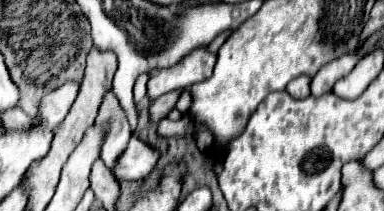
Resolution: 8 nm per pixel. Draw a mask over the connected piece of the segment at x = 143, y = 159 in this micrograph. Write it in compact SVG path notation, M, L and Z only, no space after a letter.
M133 135L129 141L129 147L117 161L115 177L125 179L125 181L145 179L155 169L159 157L161 157L161 153L155 147L143 143L139 137Z

